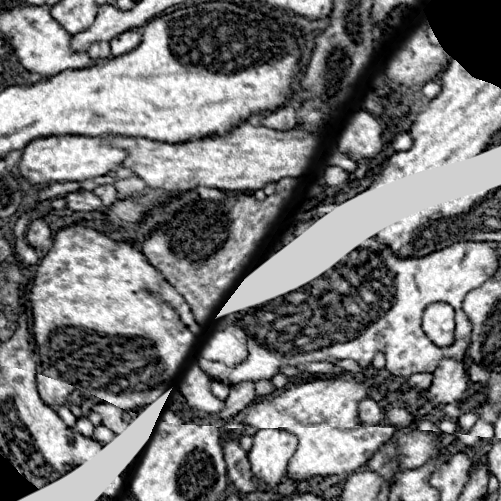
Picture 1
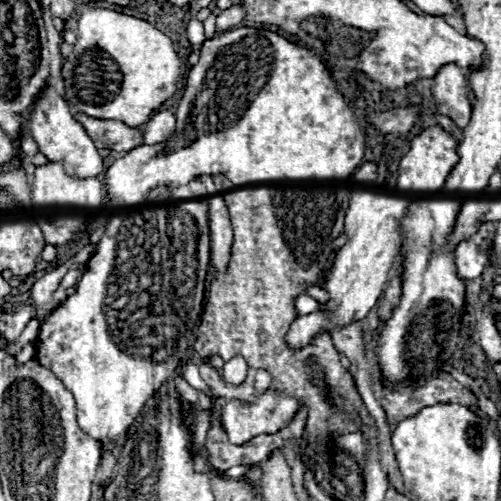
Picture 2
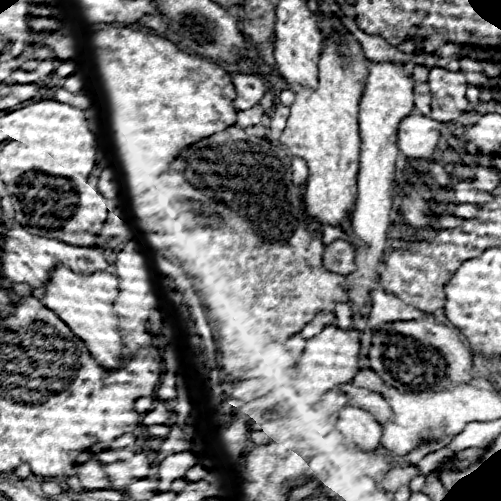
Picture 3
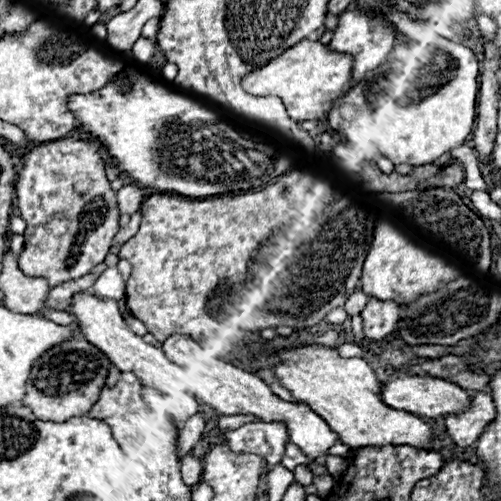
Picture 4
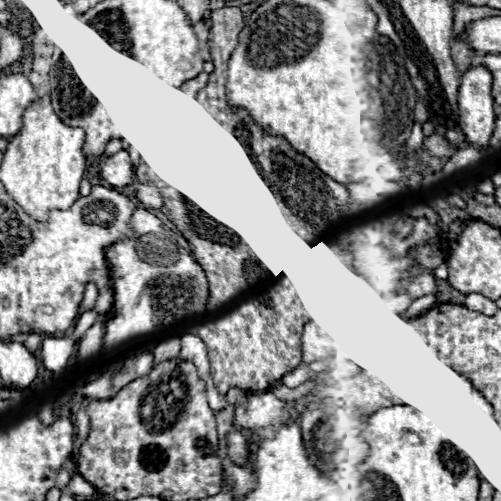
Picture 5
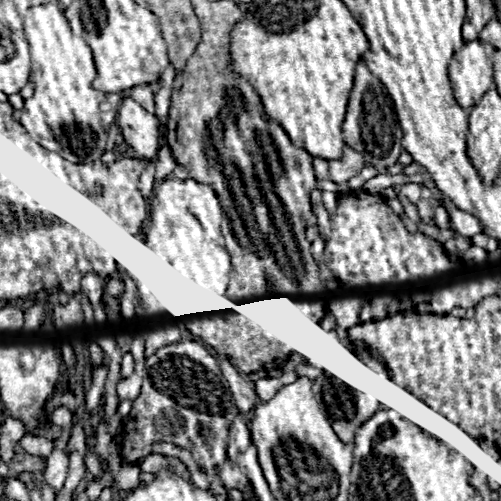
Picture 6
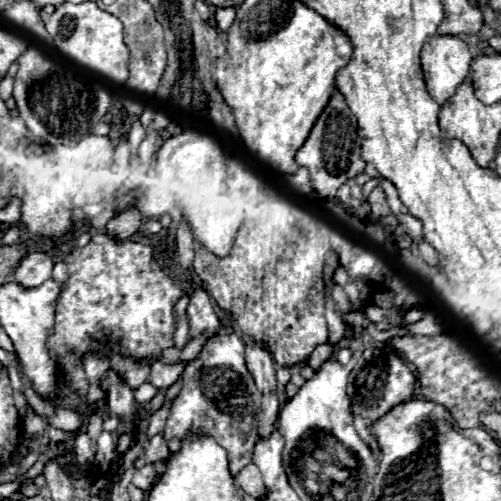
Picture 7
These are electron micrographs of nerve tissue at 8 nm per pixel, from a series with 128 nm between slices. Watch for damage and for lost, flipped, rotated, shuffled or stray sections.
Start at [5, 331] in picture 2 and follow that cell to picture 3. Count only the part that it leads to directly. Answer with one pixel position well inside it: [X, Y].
[126, 472]

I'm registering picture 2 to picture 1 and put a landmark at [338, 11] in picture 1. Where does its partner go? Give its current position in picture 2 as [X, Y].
[394, 451]

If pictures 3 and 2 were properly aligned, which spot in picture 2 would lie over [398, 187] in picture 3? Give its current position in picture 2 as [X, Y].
[419, 301]

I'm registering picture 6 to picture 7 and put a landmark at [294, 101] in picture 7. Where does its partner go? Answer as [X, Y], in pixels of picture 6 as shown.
[330, 81]

